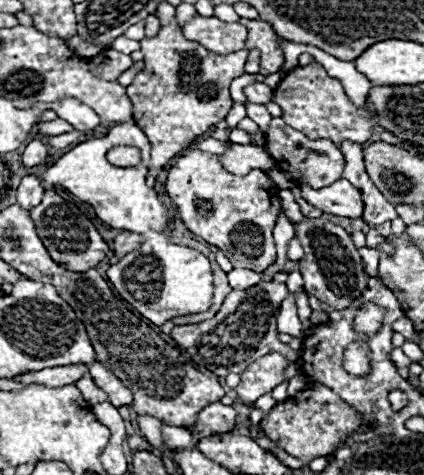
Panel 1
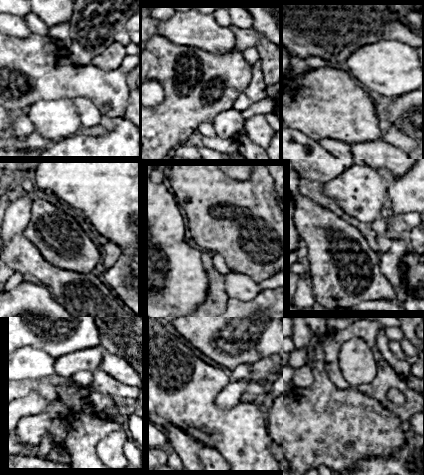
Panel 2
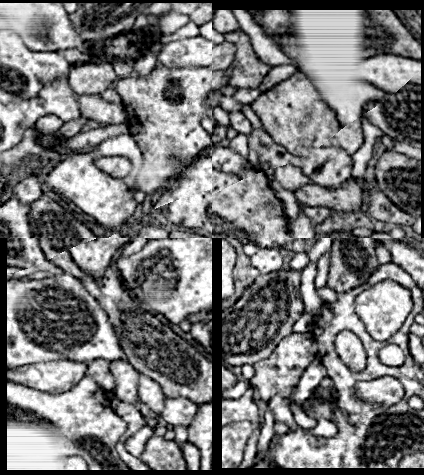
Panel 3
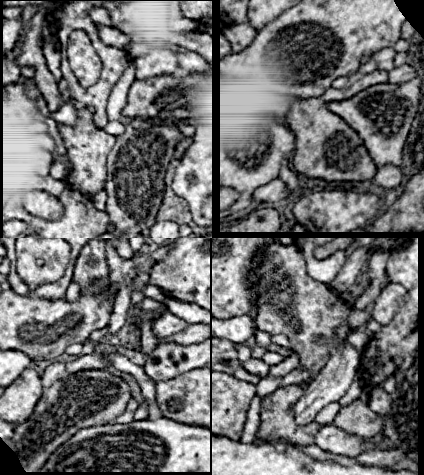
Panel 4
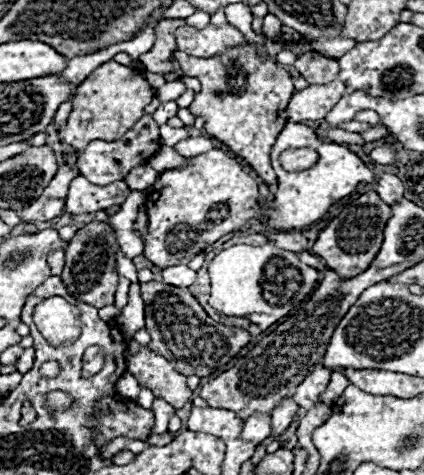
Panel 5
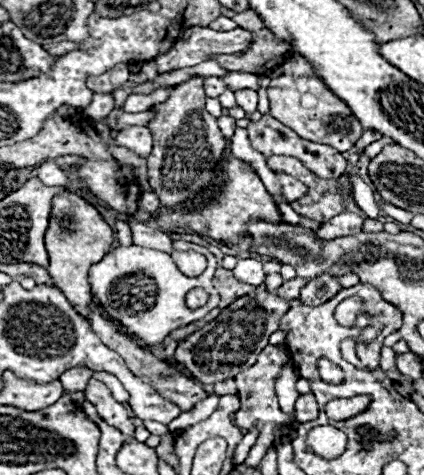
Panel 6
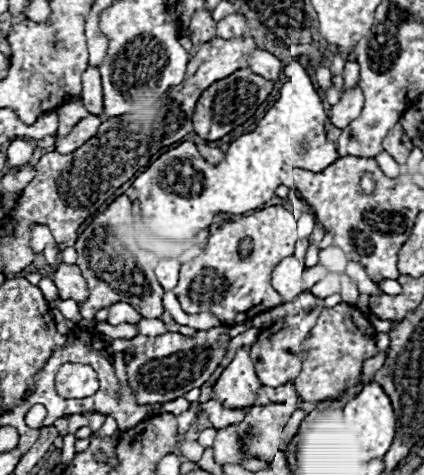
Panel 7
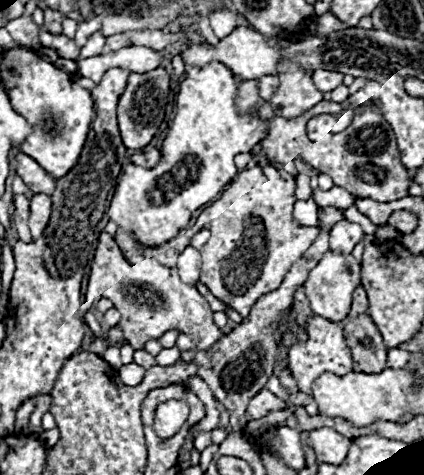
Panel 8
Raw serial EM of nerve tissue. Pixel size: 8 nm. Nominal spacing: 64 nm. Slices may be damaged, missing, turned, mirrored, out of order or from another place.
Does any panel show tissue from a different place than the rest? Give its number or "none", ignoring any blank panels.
none

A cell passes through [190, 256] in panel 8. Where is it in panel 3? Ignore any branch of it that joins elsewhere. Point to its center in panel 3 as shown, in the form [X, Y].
[268, 261]

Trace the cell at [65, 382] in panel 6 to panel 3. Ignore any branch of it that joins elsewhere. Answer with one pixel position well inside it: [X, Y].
[99, 370]

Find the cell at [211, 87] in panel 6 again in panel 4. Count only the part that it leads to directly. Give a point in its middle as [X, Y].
[292, 362]

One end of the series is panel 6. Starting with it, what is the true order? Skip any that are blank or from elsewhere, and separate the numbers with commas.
6, 4, 3, 5, 1, 7, 2, 8

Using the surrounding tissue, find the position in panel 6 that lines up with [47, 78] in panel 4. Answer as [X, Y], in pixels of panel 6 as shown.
[249, 466]

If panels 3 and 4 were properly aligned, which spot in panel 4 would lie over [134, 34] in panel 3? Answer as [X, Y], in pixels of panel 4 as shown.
[386, 365]

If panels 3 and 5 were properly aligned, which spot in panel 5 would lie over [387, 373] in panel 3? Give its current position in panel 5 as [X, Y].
[56, 386]

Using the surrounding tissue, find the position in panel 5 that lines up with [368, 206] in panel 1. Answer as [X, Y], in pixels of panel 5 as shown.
[55, 206]

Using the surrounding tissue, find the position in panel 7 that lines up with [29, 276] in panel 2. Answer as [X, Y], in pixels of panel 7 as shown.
[194, 66]

